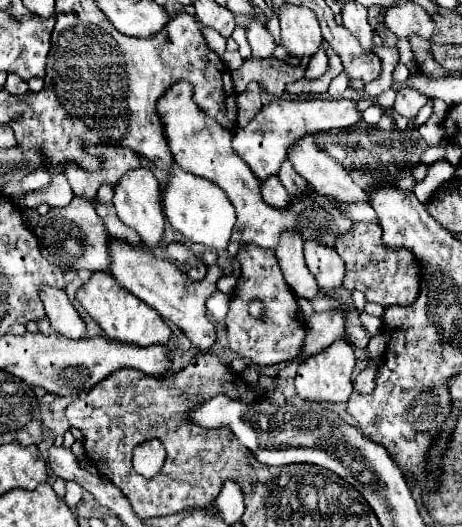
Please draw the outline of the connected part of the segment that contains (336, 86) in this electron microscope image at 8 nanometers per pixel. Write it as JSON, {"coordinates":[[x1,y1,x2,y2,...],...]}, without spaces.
{"coordinates":[[343,70,339,76,333,78,333,82,331,82,331,86,329,86,329,96,331,96,331,98,341,98,347,86,349,86,349,76,347,76,347,72]]}

